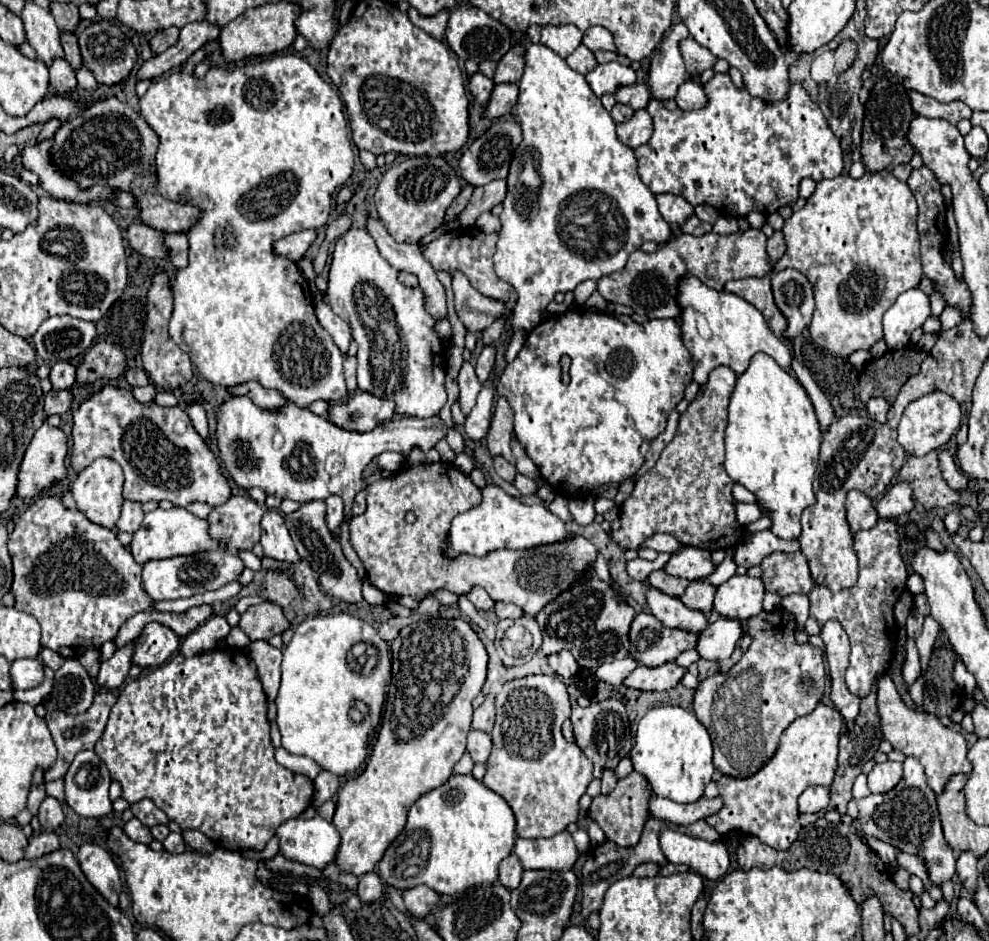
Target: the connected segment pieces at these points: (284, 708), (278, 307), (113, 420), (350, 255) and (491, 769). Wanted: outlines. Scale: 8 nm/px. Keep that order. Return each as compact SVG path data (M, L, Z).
M335 613L327 617L309 617L297 629L283 651L283 675L277 703L277 725L283 737L283 747L289 753L315 759L325 771L335 775L355 773L369 749L369 741L381 721L385 703L385 685L391 677L389 645L369 623L349 613Z
M287 53L287 55L275 55L269 59L263 59L259 63L247 63L243 67L229 65L229 67L211 67L203 79L197 79L193 75L183 73L169 73L159 79L153 79L147 93L139 99L141 115L147 121L147 125L159 135L159 149L155 157L157 167L157 191L161 197L167 197L169 201L183 201L187 205L195 205L201 209L201 219L195 223L185 235L189 239L189 265L185 269L177 271L177 277L171 285L173 297L175 297L175 309L169 321L169 335L171 339L191 357L199 373L211 381L213 385L221 387L233 387L245 381L255 379L265 389L275 389L283 393L283 397L297 407L309 407L313 401L327 401L337 403L347 395L345 379L343 379L343 361L345 355L339 351L339 347L331 341L331 335L319 325L315 311L313 311L313 295L309 291L309 283L303 277L301 269L295 269L297 265L293 261L287 261L285 257L279 257L273 251L273 243L279 237L287 237L295 231L303 229L319 229L325 227L329 221L331 201L333 193L339 185L343 185L353 173L353 150L348 120L345 117L343 101L335 87L331 87L327 81L319 77L319 73L301 57Z
M103 387L73 413L73 471L83 471L97 457L109 457L123 467L123 497L139 503L171 501L177 507L201 501L219 507L233 495L215 455L193 429L181 407L137 403L127 389Z
M353 227L337 239L325 301L349 323L353 339L359 345L359 389L375 397L391 399L399 415L421 419L439 415L447 403L447 359L445 347L433 329L437 321L427 313L425 293L397 279L397 269L381 257L373 237L365 229Z
M527 675L507 681L497 695L497 721L493 727L493 751L487 759L485 787L499 793L515 813L517 835L525 839L547 839L565 831L569 823L577 821L579 799L585 795L587 785L593 781L593 765L585 753L565 741L561 725L571 715L571 703L565 683L555 675Z

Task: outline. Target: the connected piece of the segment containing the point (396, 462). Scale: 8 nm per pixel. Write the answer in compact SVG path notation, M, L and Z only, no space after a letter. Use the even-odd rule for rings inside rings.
M381 453L379 455L379 467L381 469L399 469L403 463L403 457L399 453Z

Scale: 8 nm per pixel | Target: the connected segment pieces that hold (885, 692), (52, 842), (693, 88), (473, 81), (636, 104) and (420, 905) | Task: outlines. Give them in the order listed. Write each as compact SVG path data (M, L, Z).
M885 675L879 681L879 693L877 693L877 705L879 705L879 715L881 715L881 727L883 727L883 735L885 739L899 751L903 751L907 757L917 757L921 761L921 765L925 767L925 775L927 775L927 783L929 787L941 795L947 781L955 775L955 773L963 773L969 775L971 773L971 763L967 761L967 741L965 737L955 731L945 727L943 723L939 723L939 719L931 713L925 711L911 711L905 707L905 703L901 701L893 681Z
M41 831L39 835L33 835L29 839L29 845L25 849L25 859L39 859L51 851L59 849L59 839L55 833L49 831Z
M685 81L677 95L675 95L675 103L679 109L683 111L689 111L689 109L699 109L707 103L707 97L703 93L703 87L699 83L693 83L693 81Z
M473 73L469 77L469 91L475 97L475 101L479 101L481 105L485 105L489 101L489 95L493 91L493 81L489 77L485 77L483 73Z
M643 83L629 85L629 87L621 87L621 89L615 93L615 101L617 101L617 103L623 103L623 105L629 105L629 107L633 107L635 111L637 111L637 109L645 109L647 103L649 103L649 89L647 89L647 85L643 85Z
M417 885L417 887L411 887L411 889L403 891L403 901L405 901L405 907L417 919L423 919L439 903L439 893L429 889L427 885Z

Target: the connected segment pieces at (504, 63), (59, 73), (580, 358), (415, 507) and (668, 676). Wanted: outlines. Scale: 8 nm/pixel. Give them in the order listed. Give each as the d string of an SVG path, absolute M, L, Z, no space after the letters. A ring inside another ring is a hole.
M513 47L497 65L493 81L499 83L517 83L523 75L523 47Z
M55 59L49 65L49 75L51 75L51 85L55 87L57 93L69 93L77 87L75 81L75 71L65 59Z
M579 309L579 311L565 311L561 315L555 315L553 319L547 319L541 325L537 325L535 329L531 329L529 335L527 335L527 341L525 341L523 349L519 351L519 355L515 357L515 361L509 363L503 369L503 373L497 377L495 391L497 391L499 397L505 397L509 401L509 405L513 409L515 437L523 445L529 459L539 467L541 477L555 489L557 495L561 493L561 495L573 497L573 495L579 495L579 493L589 493L593 487L599 487L599 485L605 485L605 483L621 483L621 481L633 477L645 461L645 453L649 449L649 443L659 433L665 431L669 411L675 409L675 405L685 397L685 389L691 381L693 381L693 377L691 377L691 353L687 353L687 347L683 345L683 331L679 329L679 323L675 319L655 319L655 321L649 321L645 325L639 325L639 323L625 325L611 315L605 315L605 313L599 313L599 311L589 311L589 309ZM561 355L571 357L571 369L569 369L567 377L559 369Z
M439 461L439 463L419 463L419 465L403 465L387 479L379 479L367 485L367 511L359 517L351 519L349 525L349 543L359 555L367 579L385 595L403 597L409 595L417 601L423 601L431 593L445 589L457 595L467 595L475 585L483 587L493 601L507 601L515 603L523 609L525 615L535 617L549 601L553 601L561 591L565 591L571 583L577 581L579 575L591 571L591 563L597 557L597 549L583 537L573 537L553 545L541 545L537 549L527 551L513 551L513 549L495 549L487 553L487 557L471 557L461 553L459 557L447 557L447 533L451 529L451 521L455 515L465 513L467 509L475 509L483 501L481 489L471 481L469 475L461 473L455 463ZM413 513L415 521L407 521L407 515Z
M665 663L659 667L645 667L639 665L627 679L625 685L641 691L669 691L673 689L685 675L685 667L679 667L677 663Z

